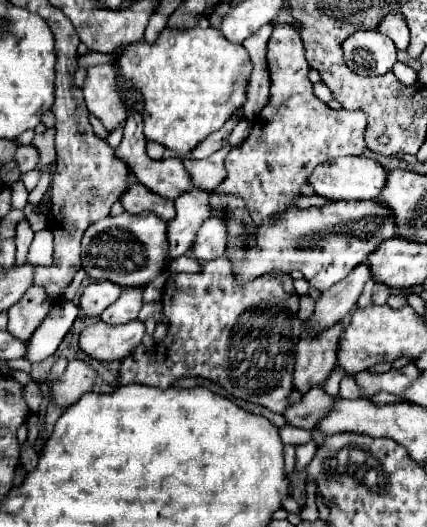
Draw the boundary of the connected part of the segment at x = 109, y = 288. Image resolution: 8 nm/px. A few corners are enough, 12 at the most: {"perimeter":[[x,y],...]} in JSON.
{"perimeter":[[93,282],[83,290],[85,316],[97,318],[121,294],[113,282]]}

